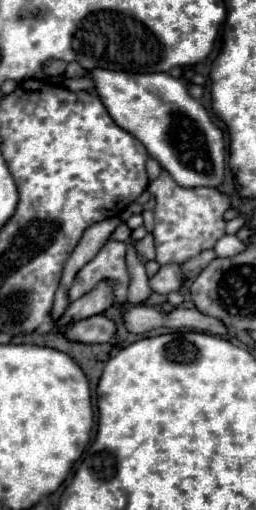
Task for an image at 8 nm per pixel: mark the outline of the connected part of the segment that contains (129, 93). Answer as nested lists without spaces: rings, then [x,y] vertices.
[[[68,64],[66,72],[50,82],[62,82],[62,78],[90,76],[94,88],[104,100],[112,120],[120,124],[126,132],[132,132],[146,148],[152,158],[156,158],[170,176],[184,188],[192,186],[220,186],[224,180],[224,140],[222,130],[216,128],[206,112],[206,108],[188,94],[186,84],[172,78],[166,72],[136,74],[136,72],[112,72],[104,68],[84,70],[80,64]]]

